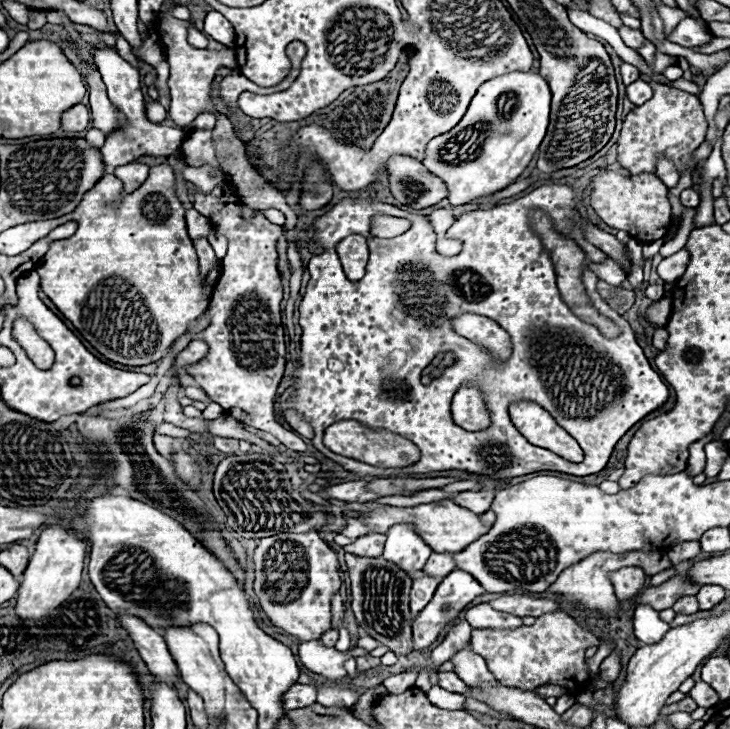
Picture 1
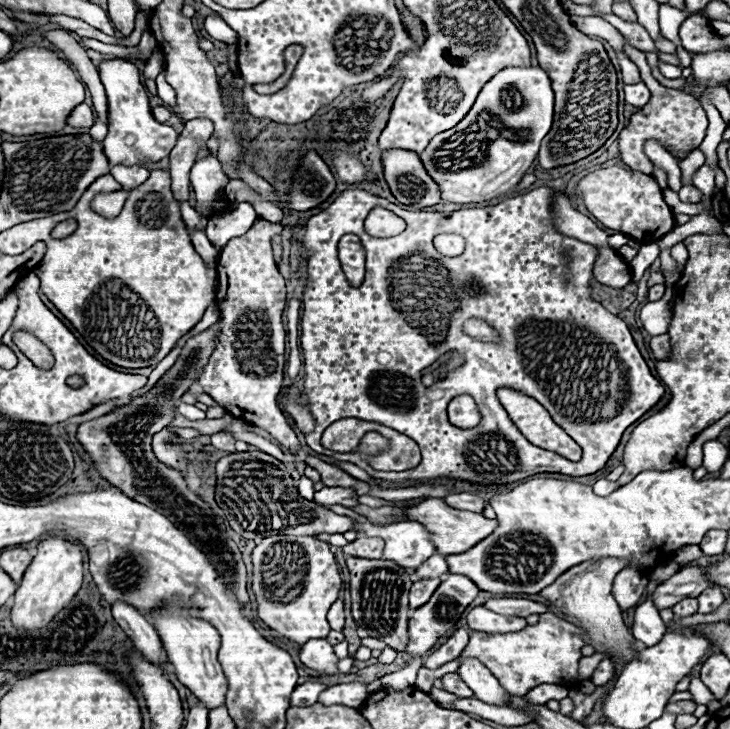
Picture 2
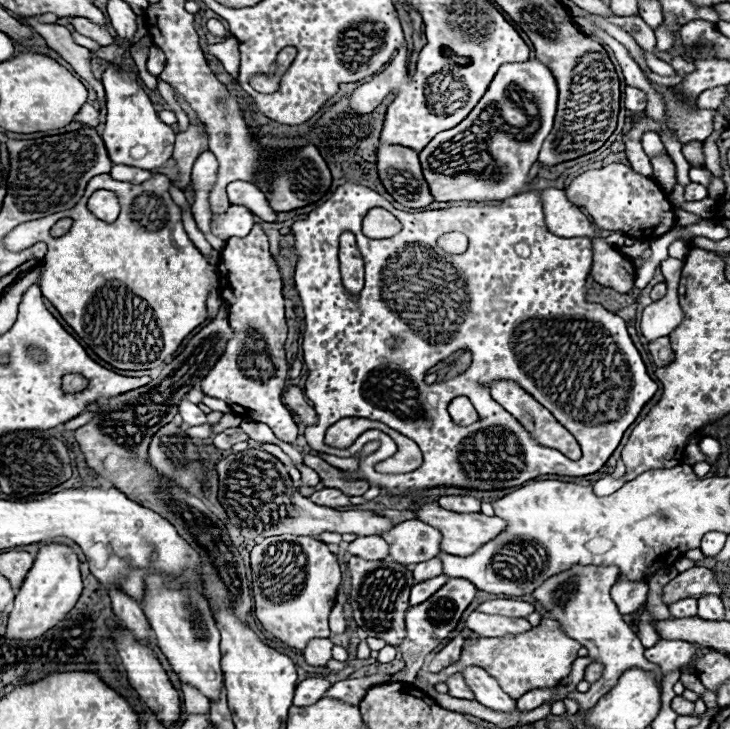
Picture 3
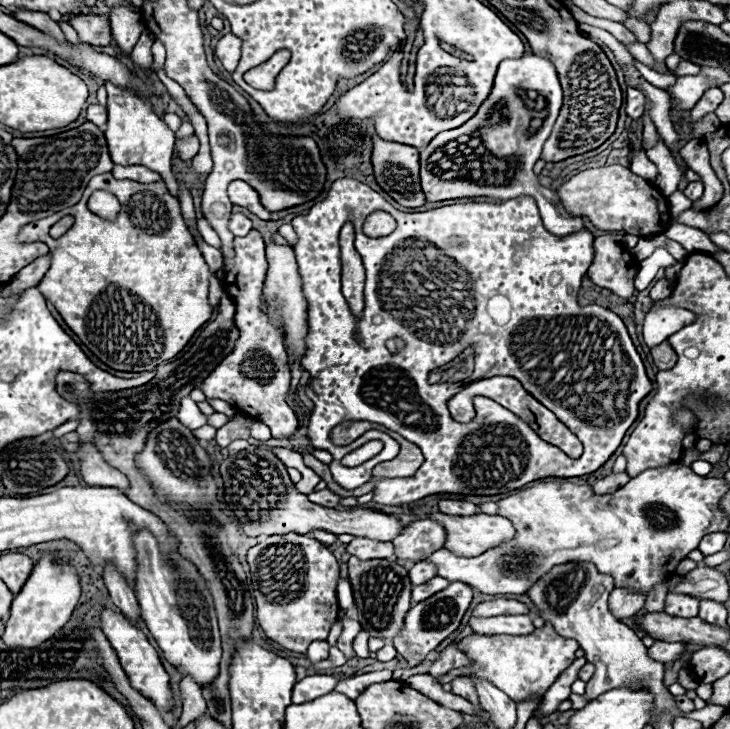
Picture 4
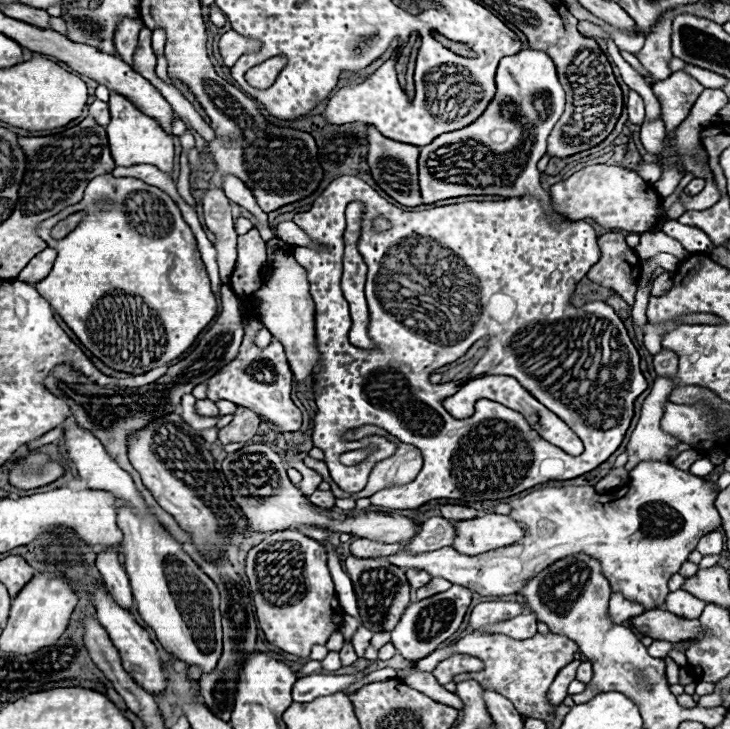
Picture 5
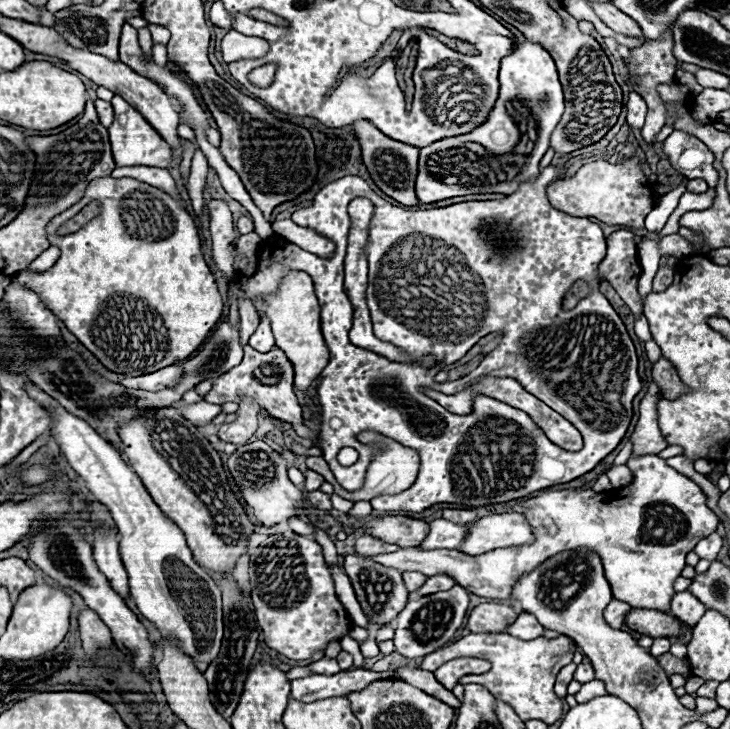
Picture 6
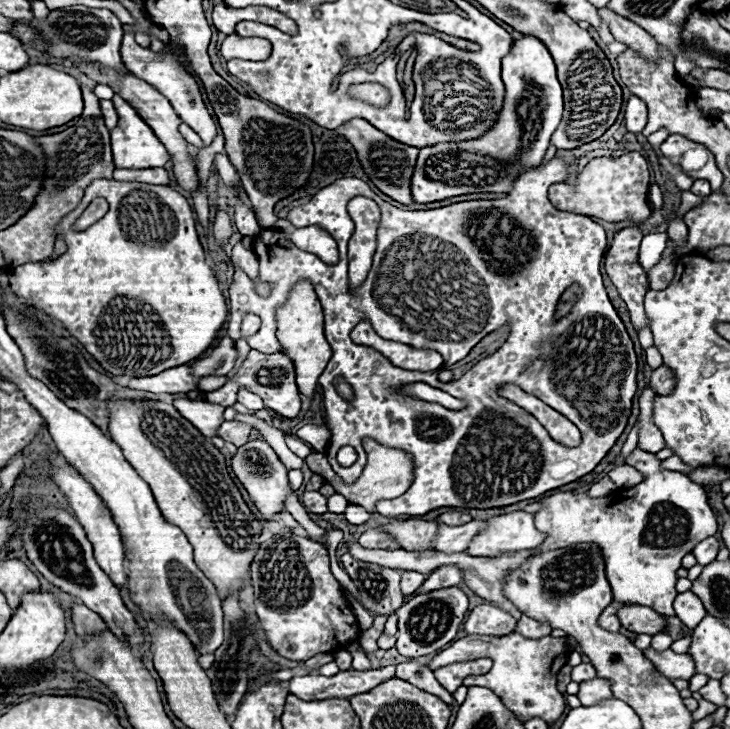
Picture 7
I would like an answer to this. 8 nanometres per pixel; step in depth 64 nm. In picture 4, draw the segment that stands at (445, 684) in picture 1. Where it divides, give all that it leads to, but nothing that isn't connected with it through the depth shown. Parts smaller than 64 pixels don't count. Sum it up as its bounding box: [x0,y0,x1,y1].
[452,678,478,706]

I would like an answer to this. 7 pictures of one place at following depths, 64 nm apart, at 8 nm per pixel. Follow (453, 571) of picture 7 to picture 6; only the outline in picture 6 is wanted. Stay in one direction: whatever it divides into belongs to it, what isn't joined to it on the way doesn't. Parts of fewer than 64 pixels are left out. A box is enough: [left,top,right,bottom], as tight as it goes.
[416,574,456,596]

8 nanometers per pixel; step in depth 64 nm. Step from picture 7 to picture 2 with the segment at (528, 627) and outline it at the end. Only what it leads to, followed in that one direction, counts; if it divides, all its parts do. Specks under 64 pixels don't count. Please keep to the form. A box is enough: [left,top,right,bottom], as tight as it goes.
[466,606,526,634]

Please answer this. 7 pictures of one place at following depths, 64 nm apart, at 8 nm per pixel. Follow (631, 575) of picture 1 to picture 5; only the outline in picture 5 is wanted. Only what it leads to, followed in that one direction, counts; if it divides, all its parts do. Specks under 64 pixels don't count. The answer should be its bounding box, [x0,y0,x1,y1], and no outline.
[608,594,644,624]

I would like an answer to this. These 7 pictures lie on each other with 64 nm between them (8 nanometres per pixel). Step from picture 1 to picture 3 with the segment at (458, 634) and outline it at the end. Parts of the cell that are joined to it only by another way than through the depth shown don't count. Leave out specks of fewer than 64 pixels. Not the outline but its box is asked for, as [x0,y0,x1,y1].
[428,636,464,672]

